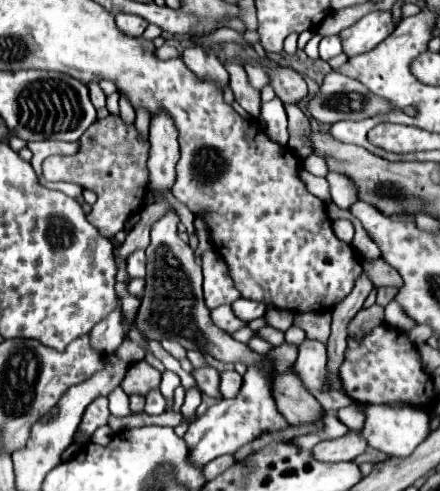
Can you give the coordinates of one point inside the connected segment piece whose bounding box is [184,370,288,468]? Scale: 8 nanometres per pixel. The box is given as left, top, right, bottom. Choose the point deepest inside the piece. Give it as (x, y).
(230, 424)

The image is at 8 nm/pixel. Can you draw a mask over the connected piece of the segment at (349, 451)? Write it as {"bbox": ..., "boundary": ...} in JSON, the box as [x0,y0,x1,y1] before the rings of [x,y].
{"bbox":[312,430,368,462],"boundary":[[[350,430],[346,436],[336,440],[324,440],[312,448],[314,458],[322,462],[350,462],[356,456],[364,454],[368,448],[362,430]]]}

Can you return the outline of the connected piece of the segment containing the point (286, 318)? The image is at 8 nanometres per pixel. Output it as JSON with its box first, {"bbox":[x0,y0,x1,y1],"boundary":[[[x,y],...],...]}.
{"bbox":[266,308,294,332],"boundary":[[[274,308],[274,310],[268,310],[266,312],[266,320],[270,326],[286,332],[290,326],[292,326],[292,318],[294,314],[290,310],[280,310],[280,308]]]}

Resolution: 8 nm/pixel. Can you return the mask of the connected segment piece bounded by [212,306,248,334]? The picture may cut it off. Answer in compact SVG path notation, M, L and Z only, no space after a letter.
M220 306L220 308L212 310L212 320L214 320L214 324L216 324L218 328L222 328L222 330L228 332L228 334L234 334L236 330L248 326L248 324L244 324L244 322L232 312L230 306Z

